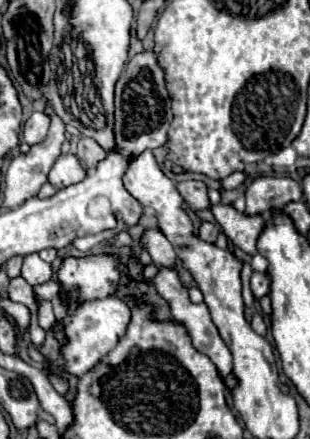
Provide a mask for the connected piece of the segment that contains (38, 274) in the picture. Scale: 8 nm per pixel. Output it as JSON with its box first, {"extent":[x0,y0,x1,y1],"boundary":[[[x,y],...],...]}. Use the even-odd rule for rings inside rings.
{"extent":[21,254,53,284],"boundary":[[[29,254],[23,258],[23,266],[21,266],[21,276],[29,282],[29,284],[43,284],[51,278],[53,270],[51,264],[43,262],[39,258],[39,254]]]}

